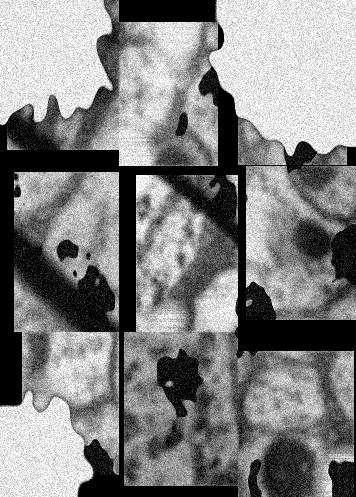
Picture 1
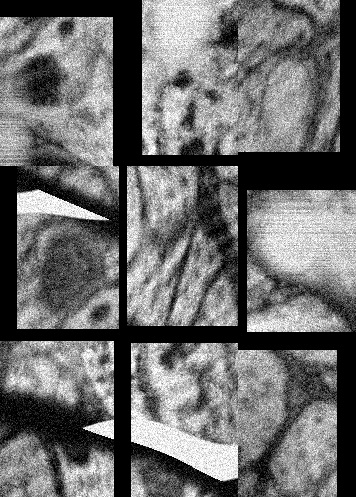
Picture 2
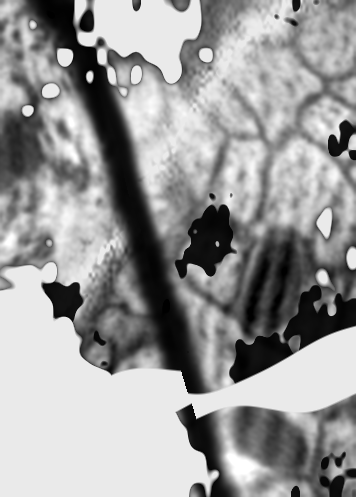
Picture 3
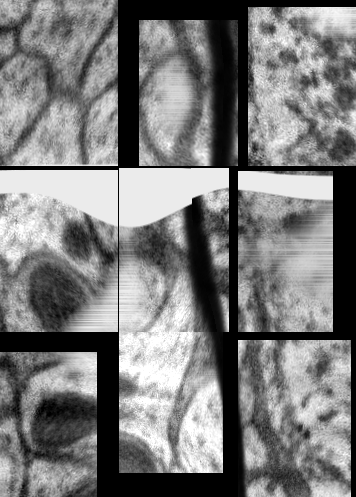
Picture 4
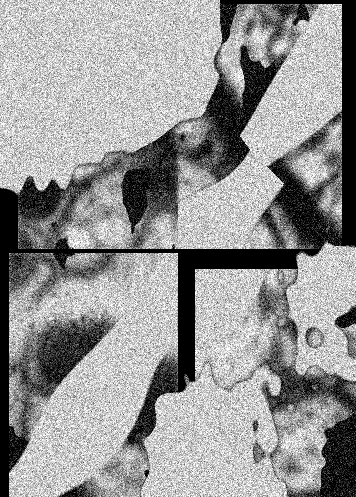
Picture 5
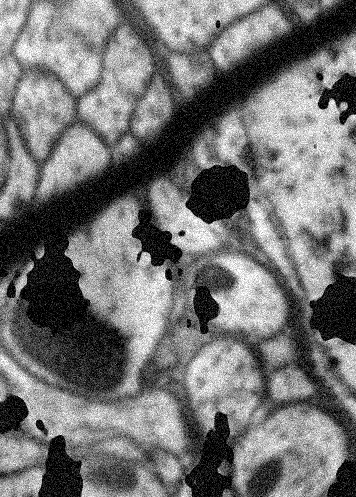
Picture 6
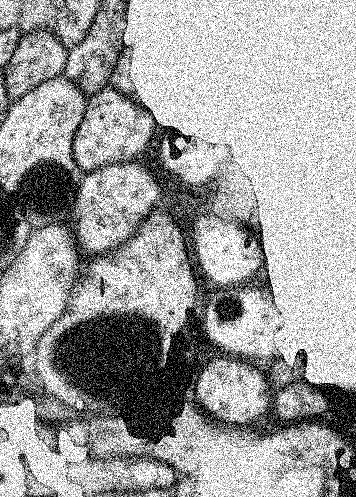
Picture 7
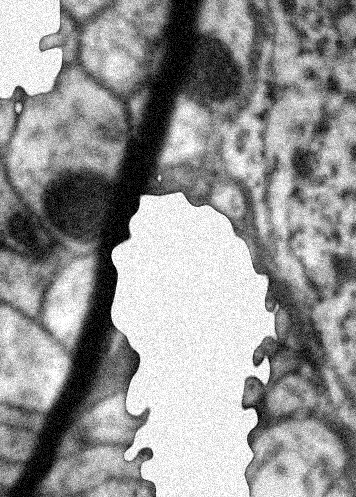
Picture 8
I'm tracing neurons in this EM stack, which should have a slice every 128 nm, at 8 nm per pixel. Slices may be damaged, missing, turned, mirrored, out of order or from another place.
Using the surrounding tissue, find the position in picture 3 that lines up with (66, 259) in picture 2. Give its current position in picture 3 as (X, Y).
(273, 287)

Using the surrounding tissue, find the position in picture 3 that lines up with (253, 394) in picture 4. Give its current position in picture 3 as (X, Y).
(86, 322)

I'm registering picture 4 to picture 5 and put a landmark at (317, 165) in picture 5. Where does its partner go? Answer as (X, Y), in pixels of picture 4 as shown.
(315, 107)

